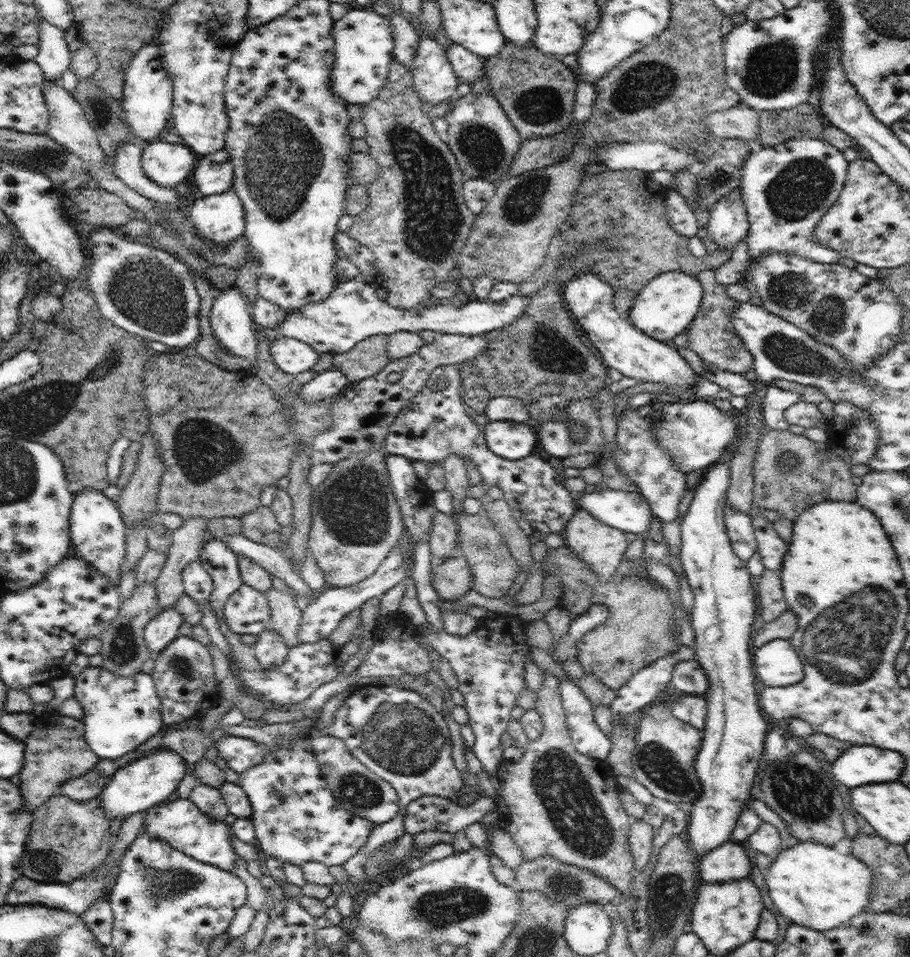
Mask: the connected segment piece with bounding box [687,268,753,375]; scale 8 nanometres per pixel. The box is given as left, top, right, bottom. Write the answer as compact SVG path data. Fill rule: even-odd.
M705 268L696 278L700 280L703 298L700 309L688 328L688 340L690 342L687 347L696 352L702 360L718 366L721 370L740 375L751 375L753 368L752 353L744 345L740 335L736 333L732 319L730 319L732 313L738 309L741 303L728 296L725 286L716 280L713 270Z

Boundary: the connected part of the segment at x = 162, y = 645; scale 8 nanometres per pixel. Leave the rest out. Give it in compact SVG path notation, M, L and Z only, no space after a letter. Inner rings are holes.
M175 606L162 609L146 625L144 631L145 641L149 644L152 659L160 655L170 642L180 635L180 626L185 622L182 613Z

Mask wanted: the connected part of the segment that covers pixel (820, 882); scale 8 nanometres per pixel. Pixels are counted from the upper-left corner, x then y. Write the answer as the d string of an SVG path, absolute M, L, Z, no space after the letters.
M800 841L796 846L782 850L772 868L764 874L780 914L794 924L820 932L847 924L854 916L868 910L872 898L872 870L866 863L852 854L844 856L832 847L813 841Z

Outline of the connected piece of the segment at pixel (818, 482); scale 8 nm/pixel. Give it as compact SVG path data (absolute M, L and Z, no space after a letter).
M770 429L760 435L754 459L753 505L778 511L792 524L813 504L822 501L857 501L858 486L853 482L850 465L826 442L810 440L788 429Z

